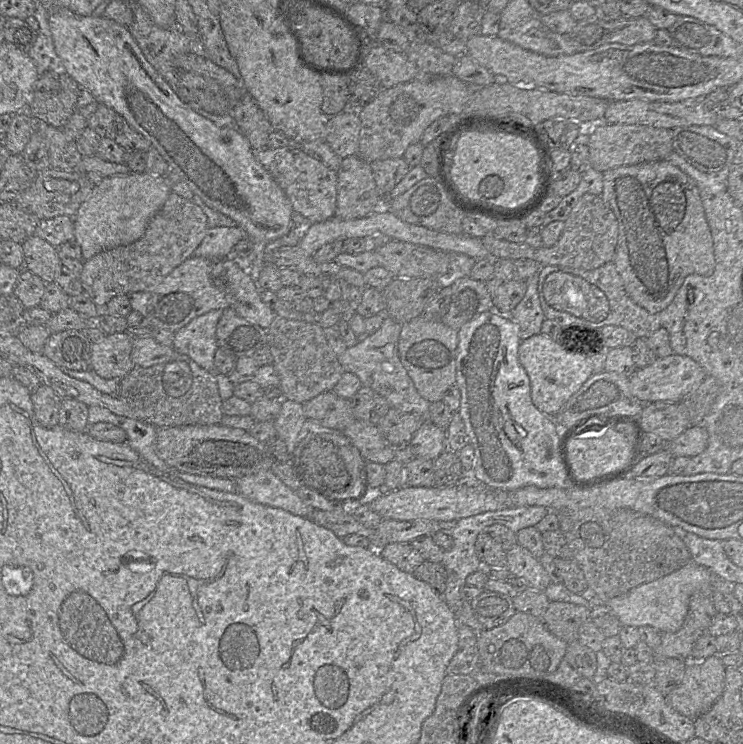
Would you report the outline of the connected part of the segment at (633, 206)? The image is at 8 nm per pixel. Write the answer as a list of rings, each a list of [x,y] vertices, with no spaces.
[[[666,160],[645,162],[631,166],[620,166],[603,173],[603,191],[601,199],[613,212],[618,224],[618,239],[614,253],[613,263],[620,275],[625,291],[631,300],[644,308],[651,314],[658,314],[664,310],[674,299],[676,293],[681,287],[684,279],[690,274],[700,276],[710,276],[715,270],[715,255],[713,248],[713,239],[706,219],[705,210],[702,204],[699,190],[694,180],[678,167],[672,165]]]

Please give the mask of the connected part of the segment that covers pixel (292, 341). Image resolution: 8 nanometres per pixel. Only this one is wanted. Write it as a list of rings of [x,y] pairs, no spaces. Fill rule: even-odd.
[[[276,315],[266,330],[266,344],[273,358],[272,365],[279,377],[279,388],[283,399],[304,404],[321,393],[333,391],[344,372],[338,356],[327,341],[324,328],[319,323],[288,320]]]

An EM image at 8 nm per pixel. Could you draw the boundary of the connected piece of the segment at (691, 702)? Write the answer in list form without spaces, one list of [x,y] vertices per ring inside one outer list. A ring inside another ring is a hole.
[[[718,654],[701,661],[684,661],[686,669],[683,679],[666,698],[674,710],[695,720],[721,696],[726,667]]]

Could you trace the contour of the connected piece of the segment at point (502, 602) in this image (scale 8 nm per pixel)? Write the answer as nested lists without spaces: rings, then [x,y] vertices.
[[[485,589],[470,604],[484,629],[504,624],[516,612],[510,596]]]

